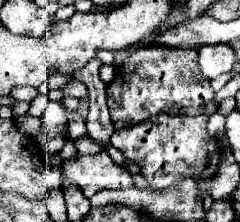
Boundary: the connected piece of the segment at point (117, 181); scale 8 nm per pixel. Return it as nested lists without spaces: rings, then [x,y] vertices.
[[[107,151],[67,159],[63,163],[63,175],[89,197],[103,189],[123,189],[133,183],[131,173],[117,165]]]

